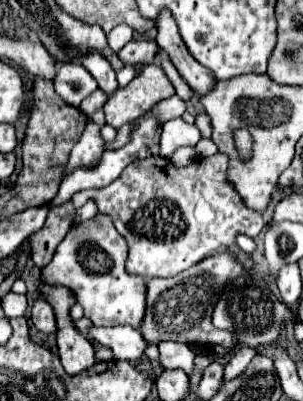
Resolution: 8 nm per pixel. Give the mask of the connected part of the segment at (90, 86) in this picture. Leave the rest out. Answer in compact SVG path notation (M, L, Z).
M73 62L63 64L59 68L53 84L55 84L55 92L75 108L79 108L83 98L87 98L97 90L91 74L87 74L87 70L83 70L79 64Z

